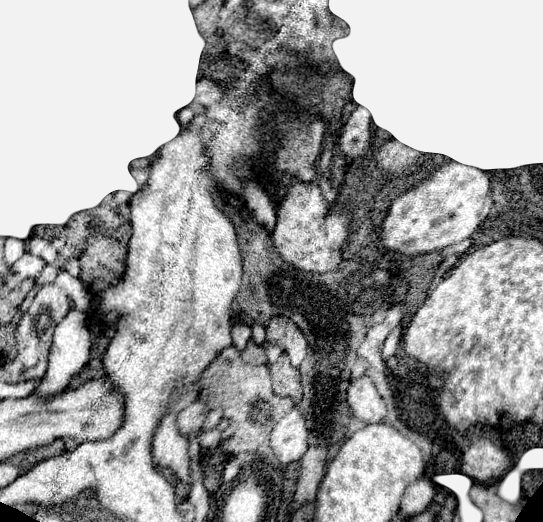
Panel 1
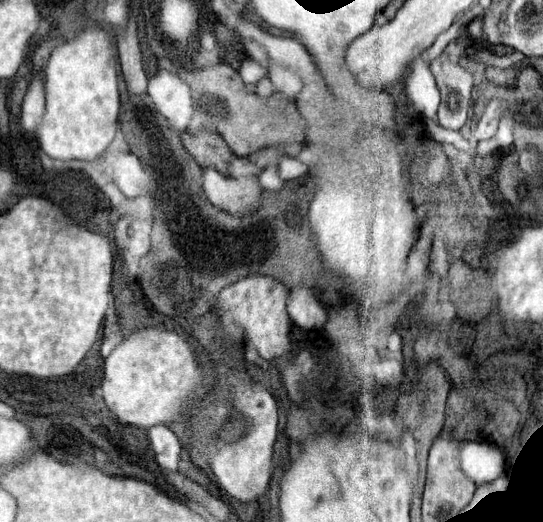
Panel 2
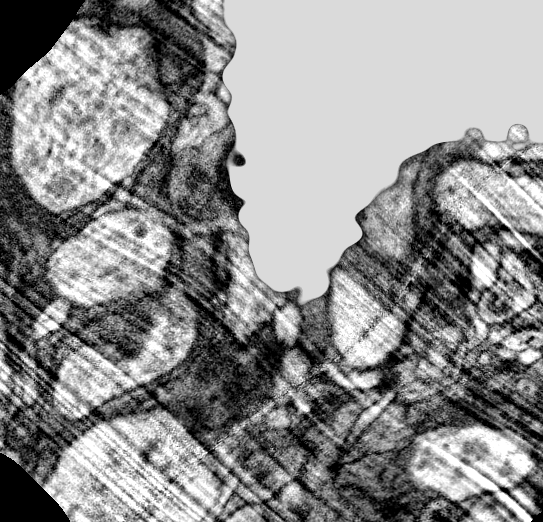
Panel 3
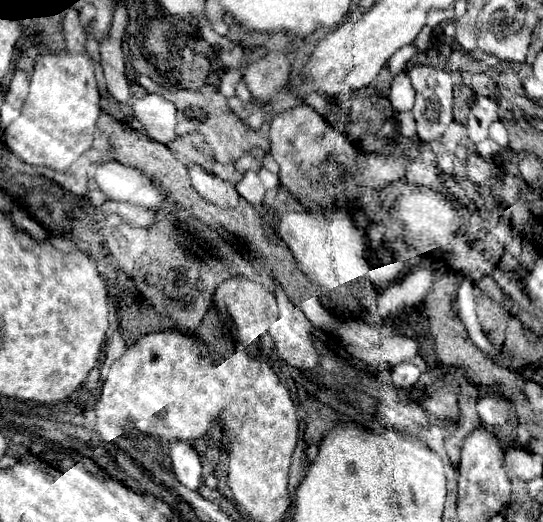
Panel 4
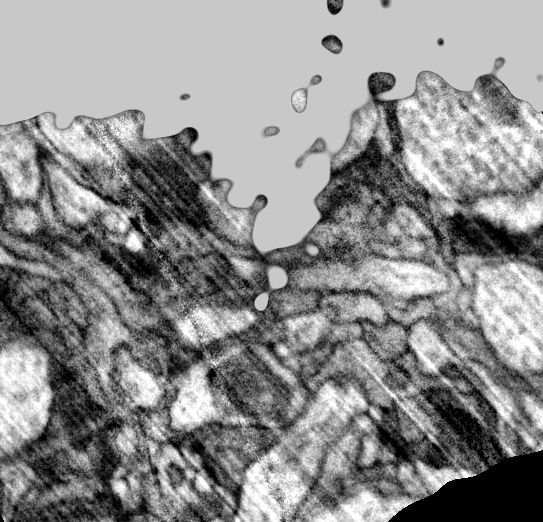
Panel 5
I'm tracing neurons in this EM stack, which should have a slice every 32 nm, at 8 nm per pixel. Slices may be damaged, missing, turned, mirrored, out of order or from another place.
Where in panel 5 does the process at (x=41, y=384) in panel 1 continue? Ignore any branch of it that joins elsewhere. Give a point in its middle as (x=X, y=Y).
(x=202, y=484)

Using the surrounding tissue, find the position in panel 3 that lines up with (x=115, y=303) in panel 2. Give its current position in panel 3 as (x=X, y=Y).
(x=139, y=174)

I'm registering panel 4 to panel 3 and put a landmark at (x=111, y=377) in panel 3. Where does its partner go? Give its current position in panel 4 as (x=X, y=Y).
(x=272, y=464)

